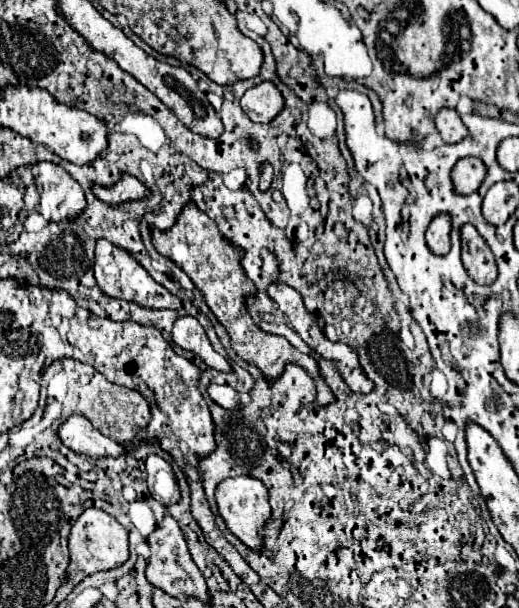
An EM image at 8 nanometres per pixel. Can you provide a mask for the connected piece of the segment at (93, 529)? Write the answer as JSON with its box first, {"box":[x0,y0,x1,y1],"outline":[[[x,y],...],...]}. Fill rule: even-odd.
{"box":[69,508,129,574],"outline":[[[89,508],[79,516],[75,526],[71,528],[69,552],[71,552],[69,562],[93,562],[93,574],[101,572],[101,570],[117,568],[129,558],[127,530],[107,512],[97,510],[97,508]]]}

